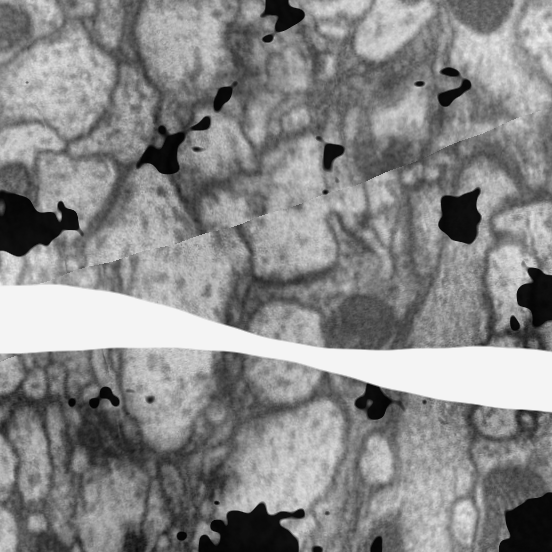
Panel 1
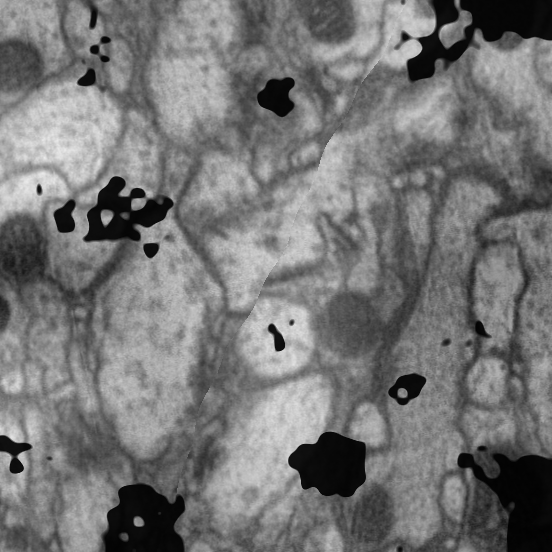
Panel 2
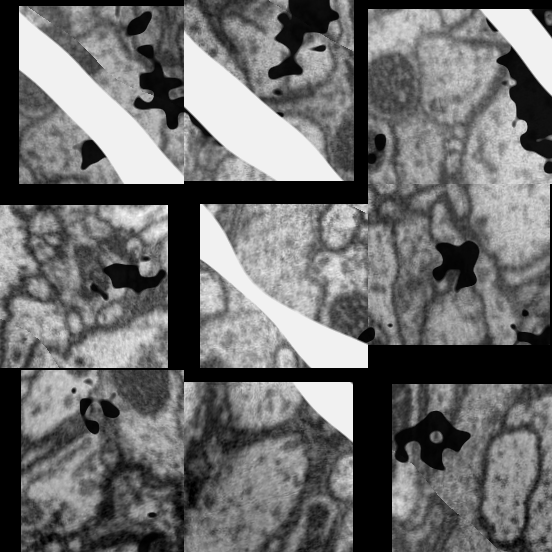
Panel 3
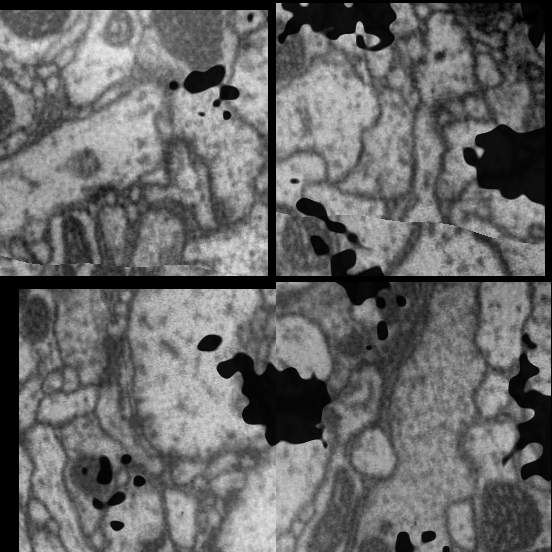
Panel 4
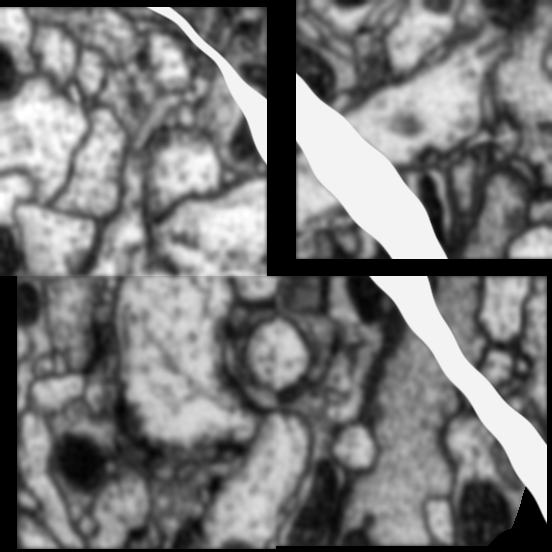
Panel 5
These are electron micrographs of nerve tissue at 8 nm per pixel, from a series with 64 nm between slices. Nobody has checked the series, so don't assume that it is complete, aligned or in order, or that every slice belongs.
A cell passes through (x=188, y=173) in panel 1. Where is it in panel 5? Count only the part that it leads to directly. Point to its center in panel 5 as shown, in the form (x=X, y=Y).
(x=180, y=162)

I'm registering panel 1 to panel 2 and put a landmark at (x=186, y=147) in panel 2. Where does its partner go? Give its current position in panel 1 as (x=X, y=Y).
(x=178, y=99)

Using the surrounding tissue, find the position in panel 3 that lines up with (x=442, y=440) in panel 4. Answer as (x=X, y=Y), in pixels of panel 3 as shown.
(x=286, y=266)

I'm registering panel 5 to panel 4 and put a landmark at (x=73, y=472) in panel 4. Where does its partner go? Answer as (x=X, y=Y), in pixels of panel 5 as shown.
(x=62, y=458)

